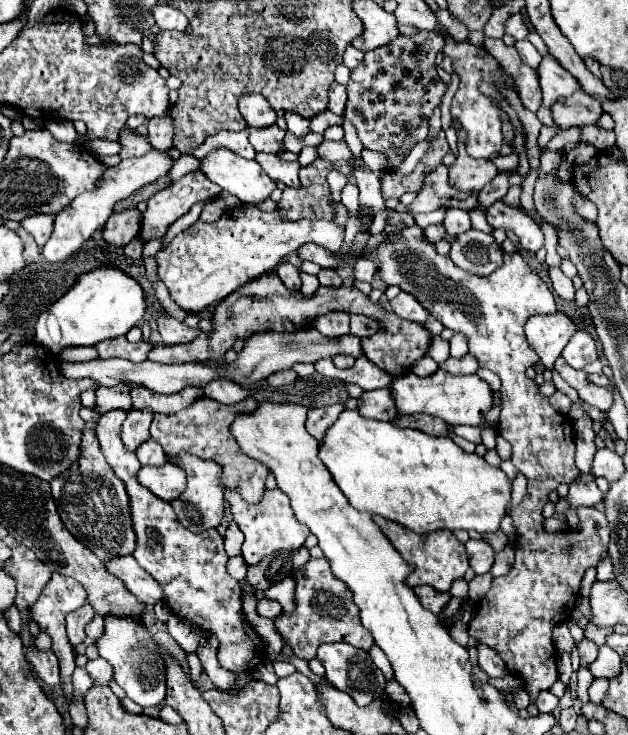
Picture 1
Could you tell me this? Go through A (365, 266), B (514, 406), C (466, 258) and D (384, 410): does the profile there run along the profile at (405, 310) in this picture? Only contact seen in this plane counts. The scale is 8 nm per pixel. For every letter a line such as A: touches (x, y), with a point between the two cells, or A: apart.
A: apart
B: touches (418, 301)
C: apart
D: apart

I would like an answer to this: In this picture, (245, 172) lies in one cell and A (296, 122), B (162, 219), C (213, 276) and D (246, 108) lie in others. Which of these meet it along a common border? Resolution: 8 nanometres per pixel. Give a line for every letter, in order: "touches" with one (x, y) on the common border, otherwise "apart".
A: apart
B: touches (210, 179)
C: touches (248, 204)
D: apart

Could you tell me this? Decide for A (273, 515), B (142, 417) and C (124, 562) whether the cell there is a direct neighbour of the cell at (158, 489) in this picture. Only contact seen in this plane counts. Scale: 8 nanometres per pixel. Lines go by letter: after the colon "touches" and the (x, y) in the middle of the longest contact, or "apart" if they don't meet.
A: apart
B: apart
C: apart

